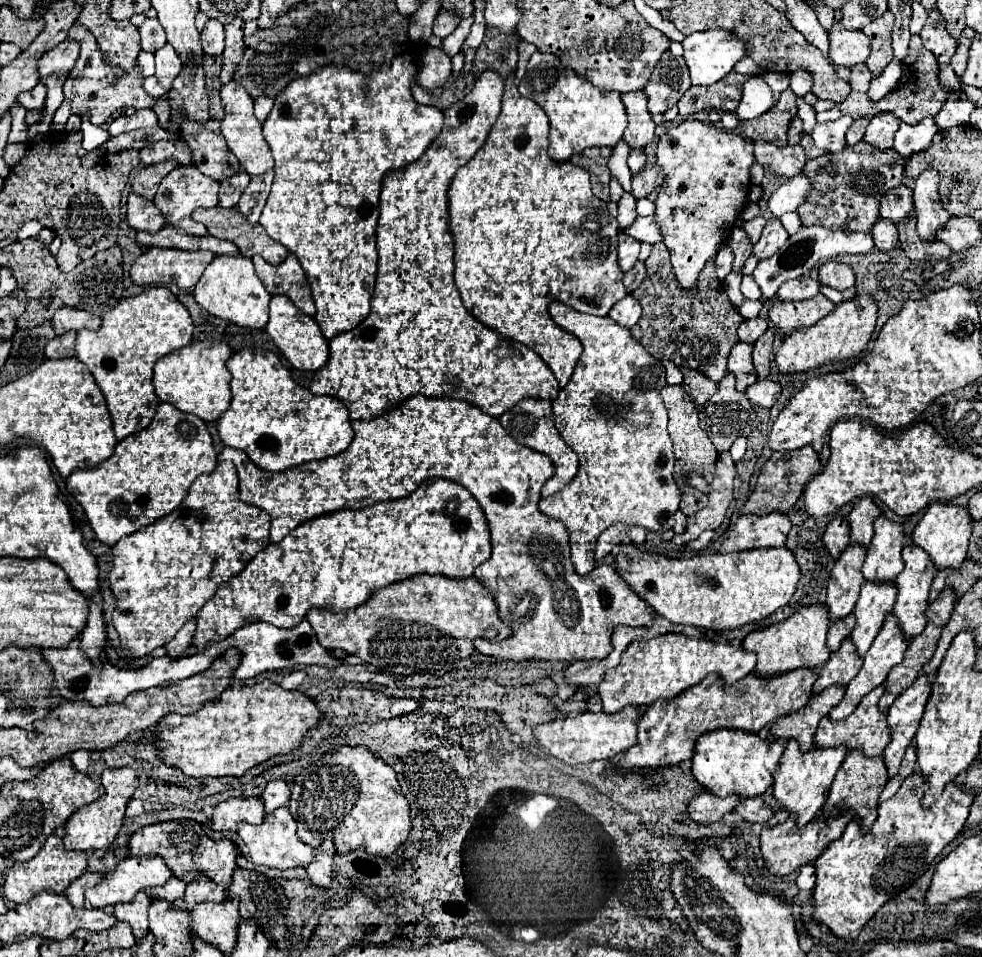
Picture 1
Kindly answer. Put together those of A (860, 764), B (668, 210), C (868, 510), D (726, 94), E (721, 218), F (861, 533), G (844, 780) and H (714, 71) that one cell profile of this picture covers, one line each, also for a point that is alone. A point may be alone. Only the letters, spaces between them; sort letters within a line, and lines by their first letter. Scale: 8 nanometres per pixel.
A G
B E
C F
D
H

